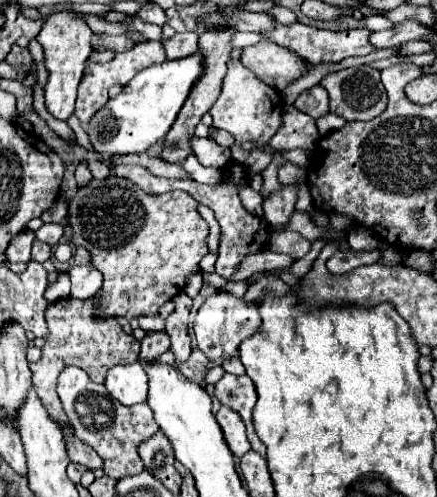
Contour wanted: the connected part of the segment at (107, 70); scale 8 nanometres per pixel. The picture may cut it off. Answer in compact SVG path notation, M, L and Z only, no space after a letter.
M147 41L147 43L139 43L135 45L131 51L123 51L123 53L115 53L115 57L109 63L93 63L85 69L85 75L81 79L79 85L79 97L77 97L77 107L75 107L75 115L79 117L81 125L85 127L91 119L91 115L95 115L95 111L99 111L99 107L106 105L109 95L109 87L114 84L126 85L143 69L155 65L155 63L163 63L165 61L165 49L161 45L161 41Z

